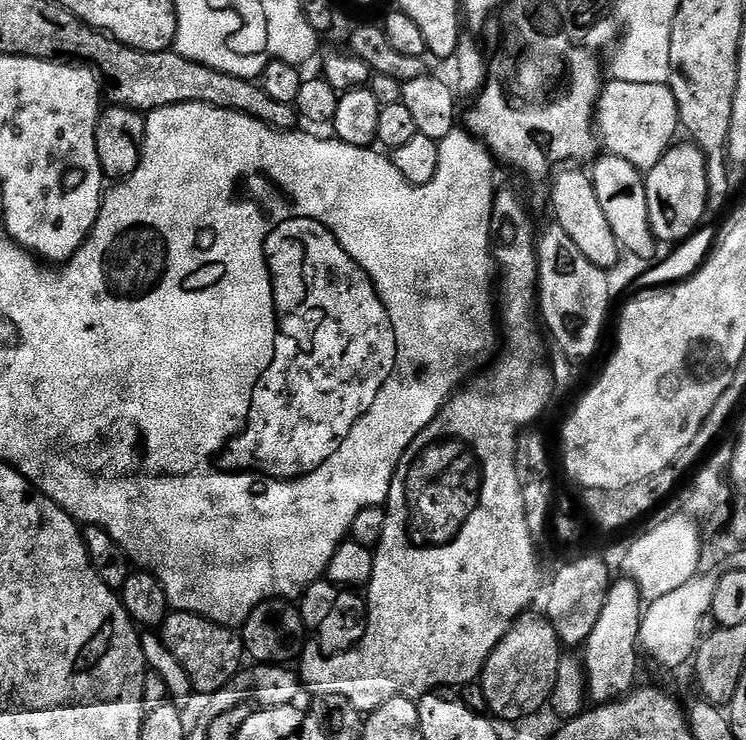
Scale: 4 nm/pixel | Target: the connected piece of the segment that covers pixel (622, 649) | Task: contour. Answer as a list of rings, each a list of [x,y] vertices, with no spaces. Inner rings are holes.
[[[627,578],[613,579],[606,594],[606,606],[602,606],[602,614],[598,618],[598,626],[594,626],[594,634],[582,645],[582,665],[587,677],[587,695],[597,705],[627,696],[637,687],[636,652],[640,643],[640,620],[642,601],[638,586]]]

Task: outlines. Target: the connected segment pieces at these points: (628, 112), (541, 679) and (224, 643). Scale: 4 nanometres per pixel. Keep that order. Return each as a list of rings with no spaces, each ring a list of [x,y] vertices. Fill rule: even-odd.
[[[611,79],[601,89],[599,102],[596,104],[594,121],[601,145],[606,146],[609,155],[622,157],[636,169],[648,173],[661,161],[668,149],[673,147],[677,132],[680,132],[679,108],[668,84],[635,85],[634,82],[618,82]]]
[[[529,610],[520,616],[512,629],[494,646],[478,683],[486,694],[488,712],[497,721],[517,722],[545,707],[551,701],[559,676],[562,645],[547,615]],[[500,719],[500,720],[499,720]]]
[[[169,611],[158,635],[163,638],[166,650],[178,658],[178,663],[190,674],[190,682],[197,693],[211,694],[222,690],[242,671],[240,664],[246,660],[241,637],[233,629],[210,622],[193,612]]]

